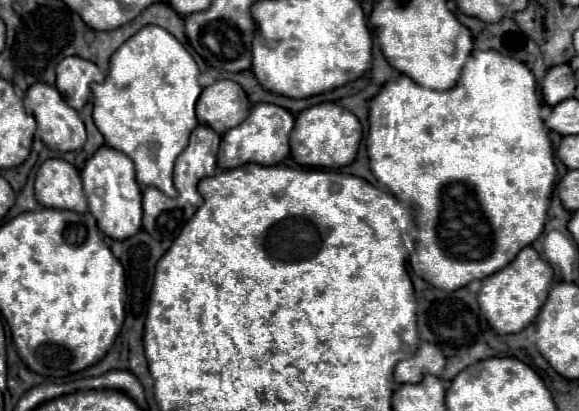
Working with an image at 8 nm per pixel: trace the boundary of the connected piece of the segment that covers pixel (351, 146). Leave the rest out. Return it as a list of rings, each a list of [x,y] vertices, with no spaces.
[[[323,102],[303,110],[291,132],[291,156],[301,166],[313,168],[341,168],[355,160],[359,142],[363,136],[363,128],[357,116],[335,102]]]

